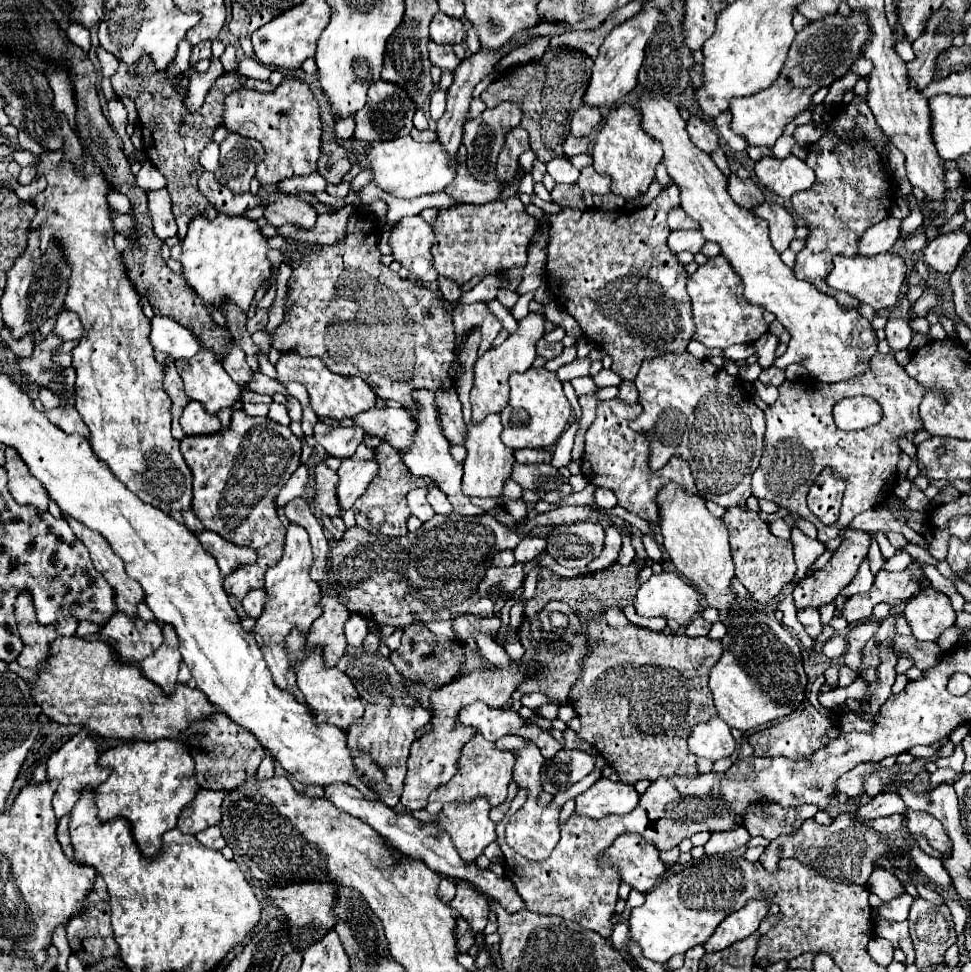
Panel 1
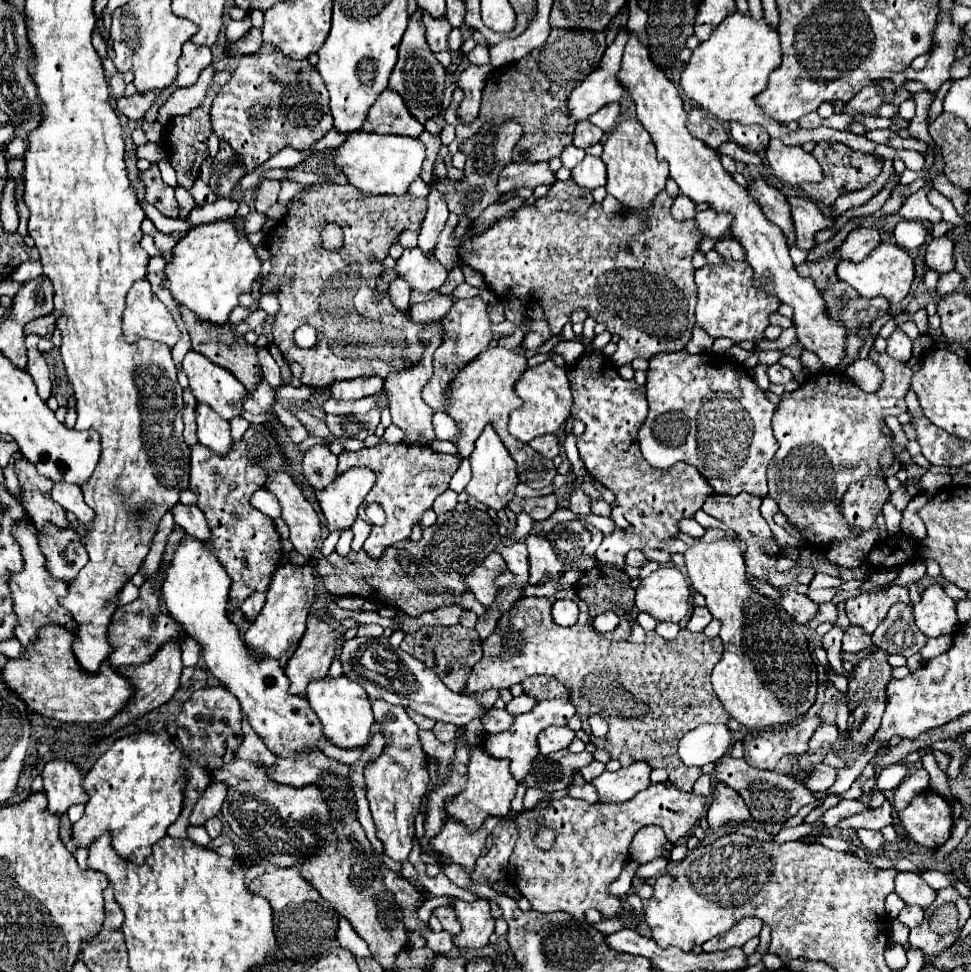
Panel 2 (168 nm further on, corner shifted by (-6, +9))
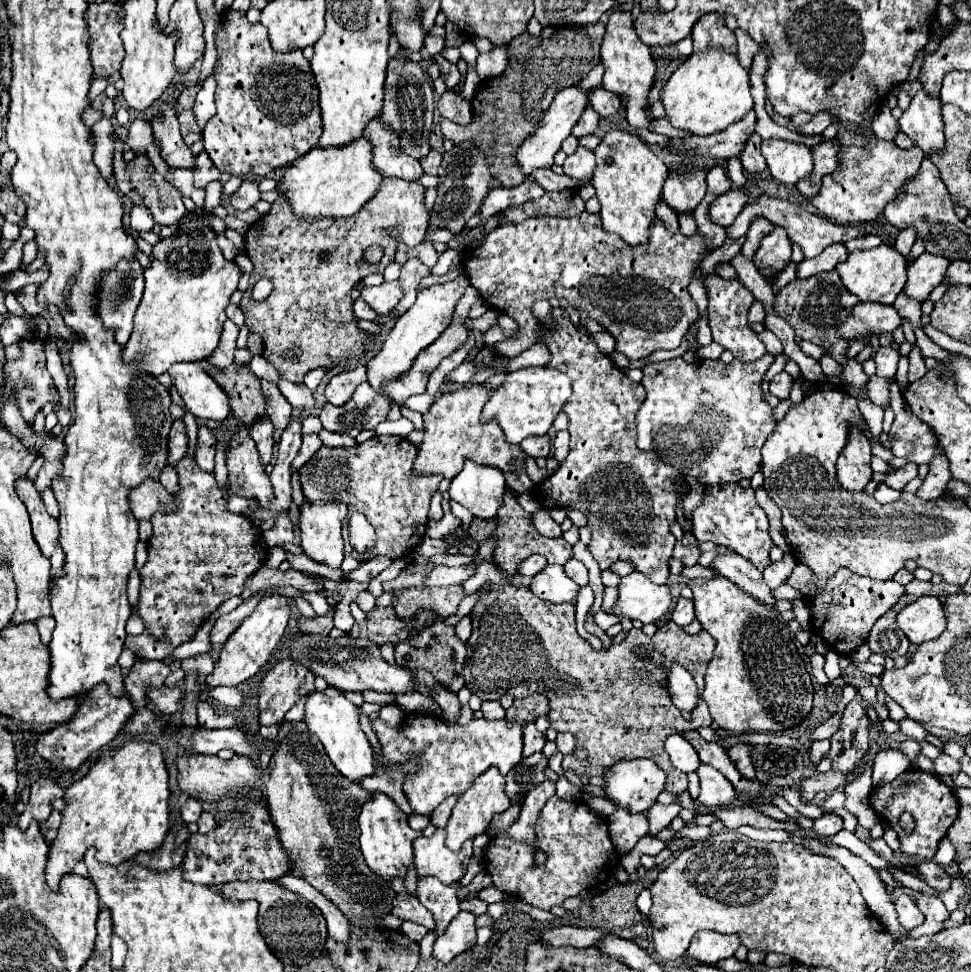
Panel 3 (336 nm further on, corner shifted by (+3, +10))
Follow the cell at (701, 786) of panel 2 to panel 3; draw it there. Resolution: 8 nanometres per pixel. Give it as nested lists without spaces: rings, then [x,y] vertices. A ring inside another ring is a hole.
[[[676,801],[674,805],[662,805],[662,803],[656,803],[652,809],[648,809],[646,817],[648,817],[648,823],[650,823],[650,833],[658,833],[662,831],[666,825],[670,825],[670,821],[680,813],[682,805],[680,801]]]

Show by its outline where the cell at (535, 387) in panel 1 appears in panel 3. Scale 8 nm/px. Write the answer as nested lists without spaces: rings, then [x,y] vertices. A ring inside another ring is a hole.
[[[526,367],[506,375],[506,381],[494,389],[490,401],[484,405],[482,419],[498,421],[508,443],[518,445],[532,435],[544,435],[550,431],[556,415],[572,395],[572,383],[562,371],[550,367]]]

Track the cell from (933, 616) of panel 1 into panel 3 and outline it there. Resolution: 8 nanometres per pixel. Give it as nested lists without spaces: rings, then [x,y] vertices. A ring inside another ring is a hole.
[[[924,595],[896,613],[896,625],[914,645],[938,639],[946,627],[942,603],[932,595]]]

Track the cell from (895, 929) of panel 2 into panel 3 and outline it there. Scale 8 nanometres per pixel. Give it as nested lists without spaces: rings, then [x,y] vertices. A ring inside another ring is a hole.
[[[914,893],[912,895],[916,899],[916,905],[920,907],[920,911],[924,913],[925,920],[922,925],[908,932],[906,938],[919,938],[922,935],[936,935],[938,931],[944,929],[944,919],[948,919],[948,911],[944,907],[944,903],[936,897],[924,895],[924,893]]]

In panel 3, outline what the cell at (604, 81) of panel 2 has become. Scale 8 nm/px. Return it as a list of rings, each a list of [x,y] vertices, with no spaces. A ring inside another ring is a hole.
[[[566,87],[556,93],[556,99],[552,101],[550,109],[544,113],[536,131],[528,139],[524,139],[524,143],[516,151],[516,161],[518,161],[524,175],[532,175],[536,169],[550,169],[554,165],[554,155],[560,151],[562,141],[570,135],[572,127],[580,119],[586,103],[588,103],[588,91],[584,91],[584,89]]]

